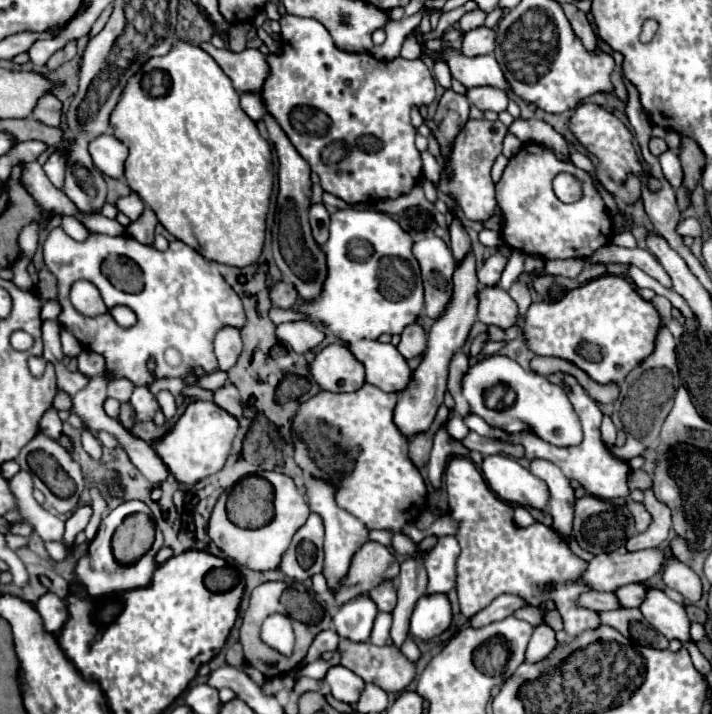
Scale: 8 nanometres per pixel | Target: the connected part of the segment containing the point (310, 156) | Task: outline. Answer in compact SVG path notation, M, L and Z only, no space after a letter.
M298 16L280 18L282 52L268 54L270 76L262 88L266 110L278 120L294 148L320 176L326 192L346 200L348 204L400 198L408 194L420 180L422 160L414 146L416 128L410 122L410 108L430 104L434 100L434 78L426 64L418 60L376 60L372 54L348 54L332 42L328 30L312 20Z

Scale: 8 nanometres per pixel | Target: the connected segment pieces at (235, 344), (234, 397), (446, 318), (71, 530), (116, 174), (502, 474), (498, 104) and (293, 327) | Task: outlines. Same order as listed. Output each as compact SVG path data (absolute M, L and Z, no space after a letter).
M232 326L220 328L214 338L214 352L218 358L218 370L230 370L242 352L242 340L238 328Z
M226 382L220 390L214 392L214 404L218 404L220 408L224 408L228 414L232 414L236 418L240 418L242 412L244 412L240 396L238 396L238 390L230 382Z
M468 254L456 268L454 272L454 292L444 308L442 316L432 324L428 332L428 342L426 342L426 352L422 354L422 362L418 368L412 372L412 378L408 386L398 394L398 404L394 410L394 422L402 430L404 436L414 436L418 432L424 432L430 428L434 422L434 416L444 400L446 392L446 378L448 378L448 362L456 350L460 350L466 342L466 336L476 322L476 306L478 306L478 278L476 278L476 262L474 256Z
M90 506L78 508L78 510L68 518L68 522L66 522L66 532L64 532L64 536L62 536L62 542L68 547L72 547L75 544L76 534L86 528L90 516L92 516L92 508L90 508Z
M110 132L98 136L90 142L90 156L94 166L112 178L122 178L124 174L124 160L128 156L128 148L116 140Z
M506 454L486 456L480 464L488 488L504 502L544 510L548 488L522 462Z
M482 86L482 88L468 88L468 100L474 104L478 110L486 112L502 112L508 106L508 94L504 90L492 88L492 86Z
M294 320L294 322L278 324L276 338L280 342L288 344L294 352L306 354L306 352L314 350L324 340L324 332L306 320Z

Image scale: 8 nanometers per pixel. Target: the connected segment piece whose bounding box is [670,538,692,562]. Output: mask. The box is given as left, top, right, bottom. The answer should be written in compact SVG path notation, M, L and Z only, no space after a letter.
M676 538L676 540L672 540L672 550L674 550L674 554L682 560L682 562L686 562L690 556L692 556L692 552L688 550L688 546L686 546L686 542L682 540L682 538Z

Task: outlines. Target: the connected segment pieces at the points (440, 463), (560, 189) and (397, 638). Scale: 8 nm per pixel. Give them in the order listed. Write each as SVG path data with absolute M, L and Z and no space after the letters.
M442 424L434 434L434 448L428 460L428 480L432 482L432 486L440 488L446 462L454 456L468 456L468 450L458 440L454 440L446 432L446 424Z
M558 174L554 178L554 192L562 202L574 202L582 196L582 186L570 174Z
M414 558L404 560L400 566L398 588L396 588L398 602L396 608L392 610L392 628L390 628L390 638L396 648L400 648L408 638L410 616L416 602L426 594L426 584L428 584L428 576L424 564Z

